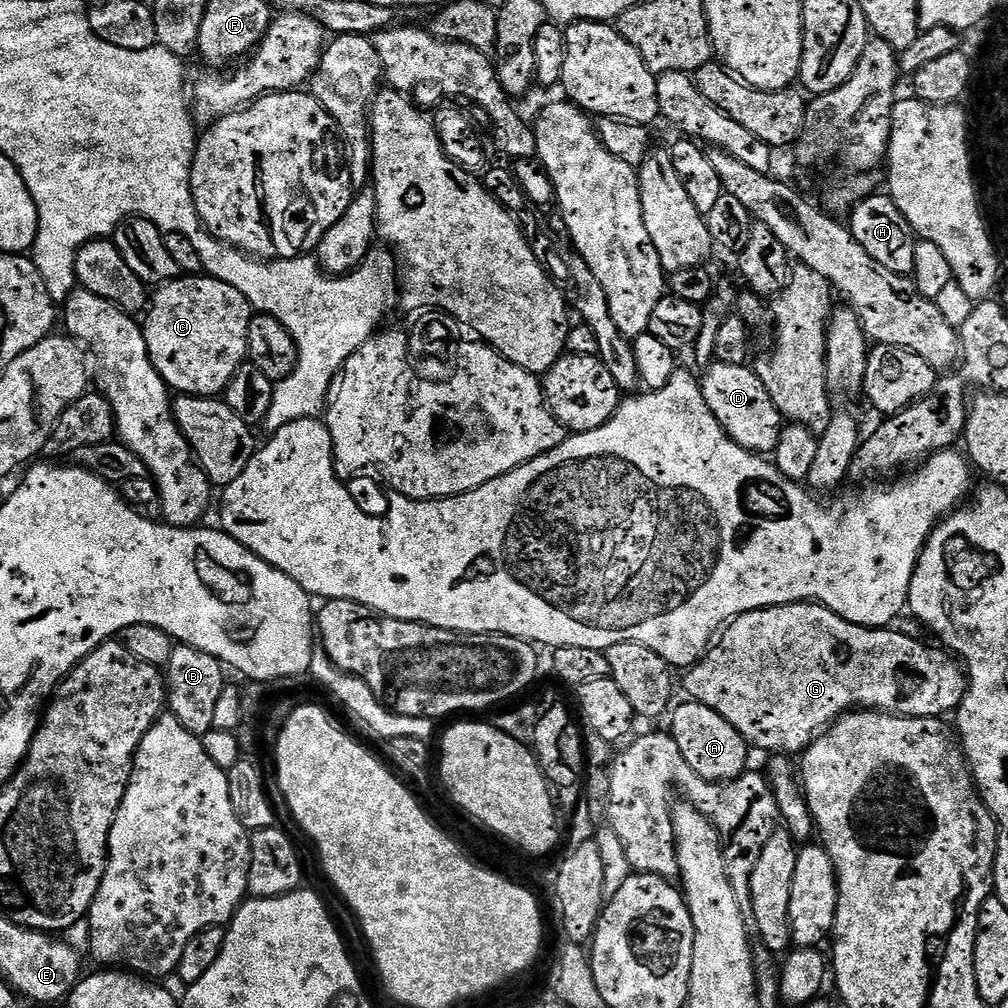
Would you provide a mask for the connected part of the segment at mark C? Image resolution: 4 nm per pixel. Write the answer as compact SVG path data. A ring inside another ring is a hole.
M184 274L159 285L151 293L142 327L150 358L169 389L185 396L219 397L237 370L249 359L248 327L253 315L252 305L246 297L238 294L238 290L234 290L234 286L226 286L226 282L207 274Z

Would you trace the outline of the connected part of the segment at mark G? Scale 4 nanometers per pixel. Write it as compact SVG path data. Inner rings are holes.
M815 602L779 604L731 621L703 658L683 673L684 688L691 699L722 714L753 749L761 748L767 754L800 754L845 712L875 710L890 716L933 718L943 717L943 712L955 713L968 689L968 677L947 651L926 645L924 640L906 638L891 627L863 628L846 622Z

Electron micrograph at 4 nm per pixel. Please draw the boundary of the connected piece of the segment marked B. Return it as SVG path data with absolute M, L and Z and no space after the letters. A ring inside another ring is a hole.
M177 643L174 654L170 654L170 662L166 669L166 708L190 734L203 737L214 728L214 709L218 697L226 687L224 680L225 665L197 648L188 644Z

